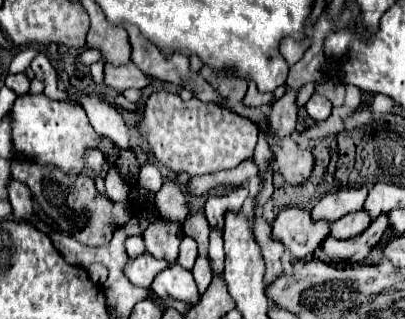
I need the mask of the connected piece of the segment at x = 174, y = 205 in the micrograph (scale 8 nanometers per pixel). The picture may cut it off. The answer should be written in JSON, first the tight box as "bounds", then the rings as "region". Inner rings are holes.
{"bounds":[155,179,189,223],"region":[[[175,179],[163,181],[161,191],[155,195],[155,205],[163,217],[177,223],[183,223],[189,215],[189,195]]]}

